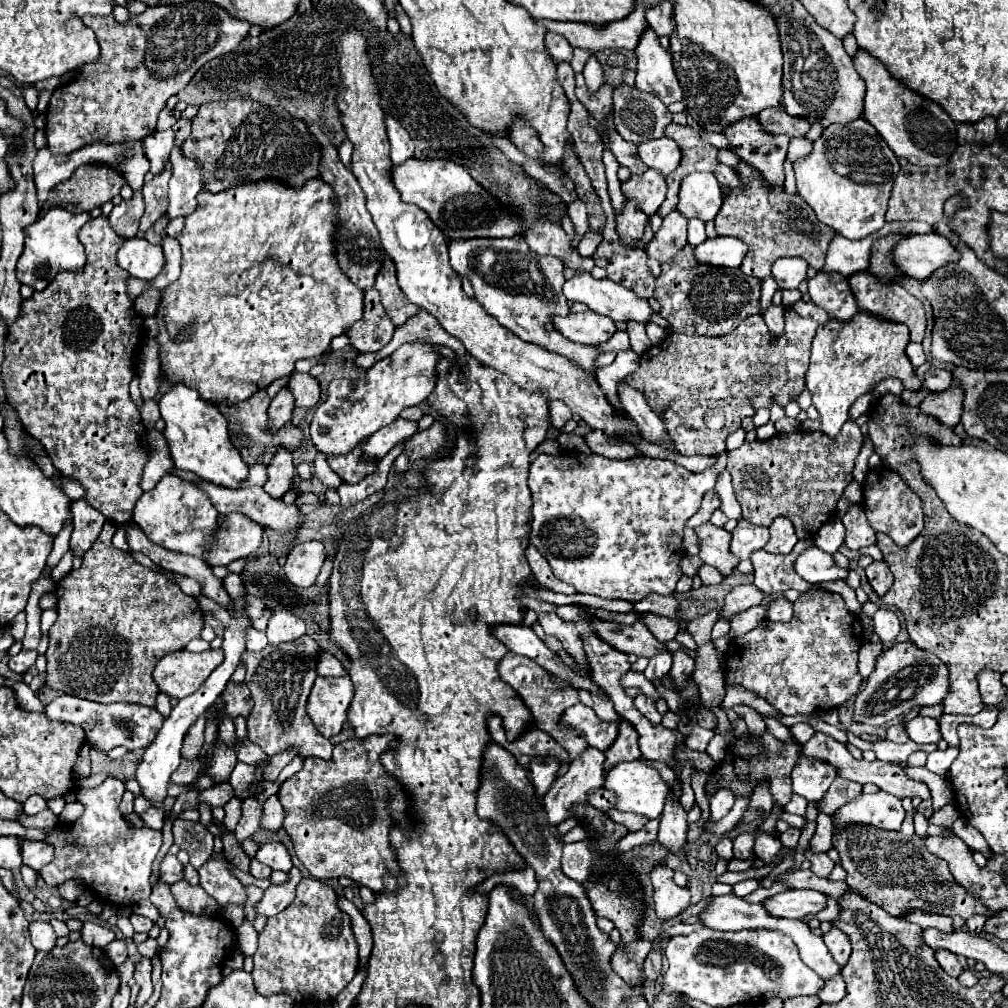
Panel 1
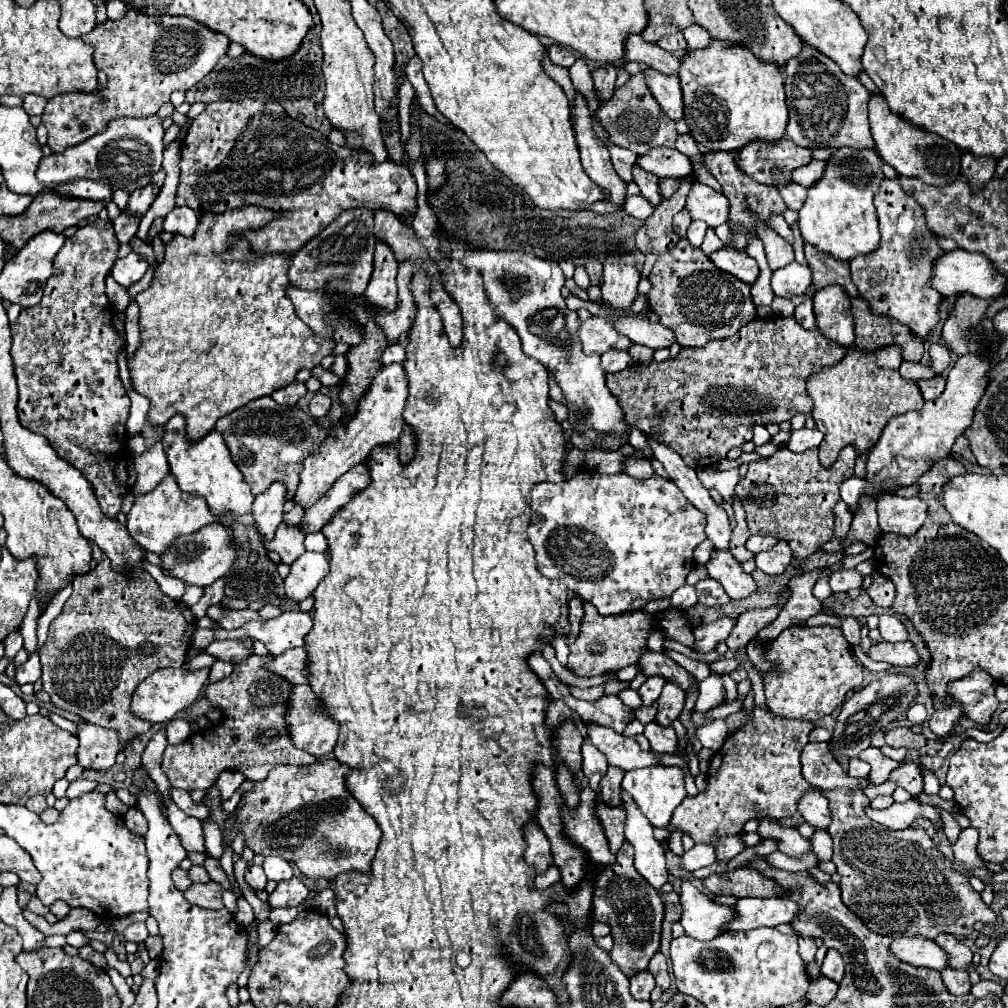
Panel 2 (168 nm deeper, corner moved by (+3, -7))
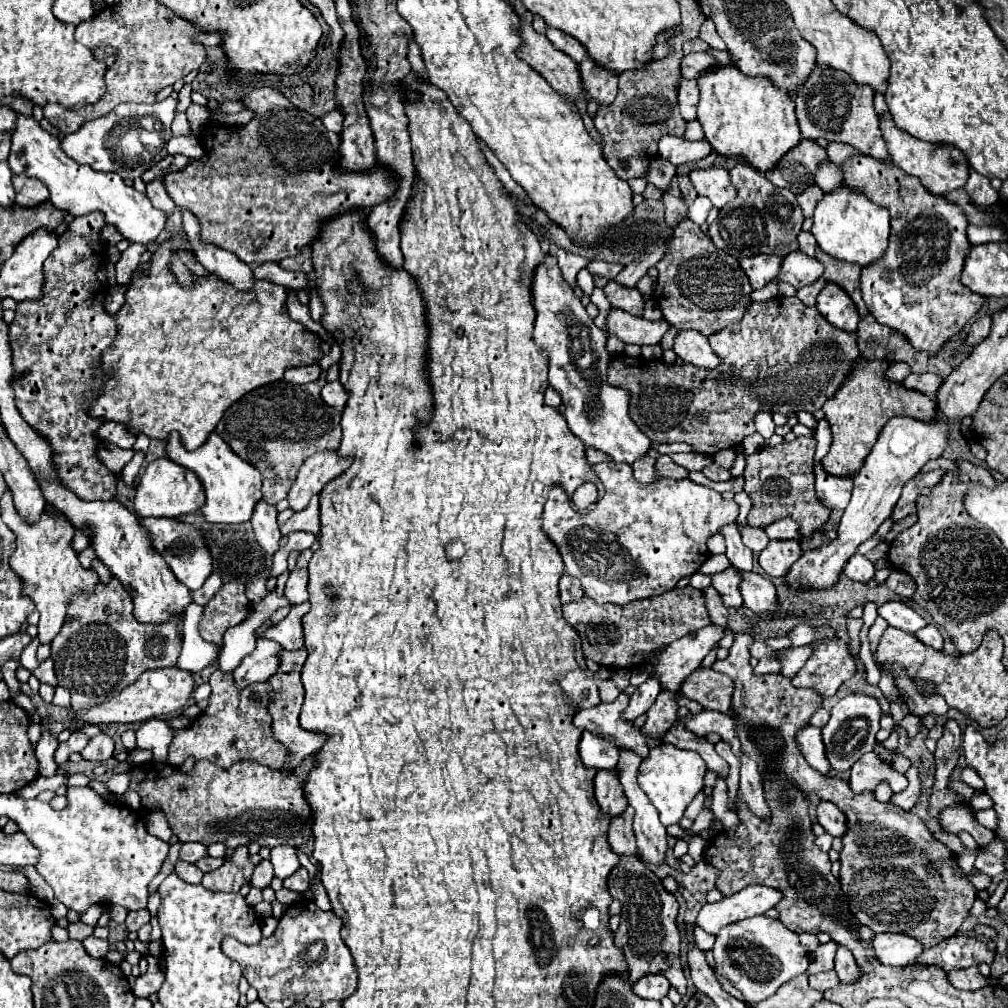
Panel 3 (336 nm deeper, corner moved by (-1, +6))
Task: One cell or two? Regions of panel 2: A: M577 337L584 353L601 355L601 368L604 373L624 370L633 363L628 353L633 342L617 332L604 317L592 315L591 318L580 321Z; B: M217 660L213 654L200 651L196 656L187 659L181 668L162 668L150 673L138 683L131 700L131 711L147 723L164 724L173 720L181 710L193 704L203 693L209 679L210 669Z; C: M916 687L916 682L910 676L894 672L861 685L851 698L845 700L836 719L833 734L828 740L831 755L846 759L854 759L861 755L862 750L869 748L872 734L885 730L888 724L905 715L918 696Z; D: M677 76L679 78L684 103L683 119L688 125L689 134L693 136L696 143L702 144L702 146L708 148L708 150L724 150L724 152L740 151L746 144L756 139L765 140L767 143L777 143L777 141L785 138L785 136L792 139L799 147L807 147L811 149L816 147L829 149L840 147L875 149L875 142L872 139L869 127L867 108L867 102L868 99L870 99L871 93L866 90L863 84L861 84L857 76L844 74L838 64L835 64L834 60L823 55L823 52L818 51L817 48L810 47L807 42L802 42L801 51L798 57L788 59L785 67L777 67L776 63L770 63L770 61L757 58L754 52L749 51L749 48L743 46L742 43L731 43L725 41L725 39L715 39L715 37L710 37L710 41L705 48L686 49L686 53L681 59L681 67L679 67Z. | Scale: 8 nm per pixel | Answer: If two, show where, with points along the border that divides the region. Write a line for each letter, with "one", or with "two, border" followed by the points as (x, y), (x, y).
A: two, border (627, 351), (615, 348), (600, 354)
B: two, border (183, 667), (197, 669), (207, 666), (210, 668)
C: one
D: two, border (781, 67), (784, 79), (784, 100), (788, 112), (785, 127), (786, 135)

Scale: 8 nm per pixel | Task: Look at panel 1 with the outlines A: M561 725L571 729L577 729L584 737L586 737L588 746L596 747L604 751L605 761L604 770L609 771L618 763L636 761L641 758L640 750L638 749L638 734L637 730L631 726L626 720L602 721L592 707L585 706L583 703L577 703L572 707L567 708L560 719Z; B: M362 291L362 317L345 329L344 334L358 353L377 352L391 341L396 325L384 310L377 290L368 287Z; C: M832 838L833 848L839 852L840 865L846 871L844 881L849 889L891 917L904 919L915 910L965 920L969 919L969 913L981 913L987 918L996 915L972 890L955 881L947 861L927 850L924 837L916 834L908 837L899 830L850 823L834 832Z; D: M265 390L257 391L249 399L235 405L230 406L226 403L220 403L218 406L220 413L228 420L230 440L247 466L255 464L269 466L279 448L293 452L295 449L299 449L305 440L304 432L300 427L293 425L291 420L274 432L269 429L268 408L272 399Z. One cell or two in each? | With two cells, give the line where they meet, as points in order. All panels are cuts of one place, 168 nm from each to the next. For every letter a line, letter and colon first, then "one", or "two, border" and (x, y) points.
A: two, border (619, 722), (616, 739), (604, 752)
B: one
C: one
D: one

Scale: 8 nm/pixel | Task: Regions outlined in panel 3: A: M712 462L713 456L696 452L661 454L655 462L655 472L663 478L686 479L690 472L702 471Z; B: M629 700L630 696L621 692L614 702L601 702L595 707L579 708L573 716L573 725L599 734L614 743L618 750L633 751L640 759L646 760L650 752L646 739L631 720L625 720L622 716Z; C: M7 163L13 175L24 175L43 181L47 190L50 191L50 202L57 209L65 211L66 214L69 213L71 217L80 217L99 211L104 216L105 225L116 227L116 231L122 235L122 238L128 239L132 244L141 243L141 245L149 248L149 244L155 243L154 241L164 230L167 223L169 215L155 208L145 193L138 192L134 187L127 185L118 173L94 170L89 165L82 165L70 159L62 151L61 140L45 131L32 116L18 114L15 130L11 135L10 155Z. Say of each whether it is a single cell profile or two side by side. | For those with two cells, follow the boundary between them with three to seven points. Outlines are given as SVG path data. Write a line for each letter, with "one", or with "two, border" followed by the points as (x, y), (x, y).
A: two, border (670, 456), (674, 462), (691, 471)
B: one
C: one

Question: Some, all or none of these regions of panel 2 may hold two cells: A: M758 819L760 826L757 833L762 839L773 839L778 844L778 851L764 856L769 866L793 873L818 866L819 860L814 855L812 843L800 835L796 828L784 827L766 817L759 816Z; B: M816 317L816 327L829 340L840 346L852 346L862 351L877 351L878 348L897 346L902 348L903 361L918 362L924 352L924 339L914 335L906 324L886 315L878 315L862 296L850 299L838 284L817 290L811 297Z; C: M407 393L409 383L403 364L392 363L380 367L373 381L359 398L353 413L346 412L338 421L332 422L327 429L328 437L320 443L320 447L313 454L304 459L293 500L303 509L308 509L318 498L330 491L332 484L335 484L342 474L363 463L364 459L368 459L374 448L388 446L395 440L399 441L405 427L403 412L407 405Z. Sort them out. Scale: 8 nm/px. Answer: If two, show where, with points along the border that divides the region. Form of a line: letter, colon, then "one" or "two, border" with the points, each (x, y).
A: two, border (778, 851), (786, 853), (795, 859), (812, 851)
B: two, border (851, 299), (850, 310), (854, 325), (854, 344)
C: one

